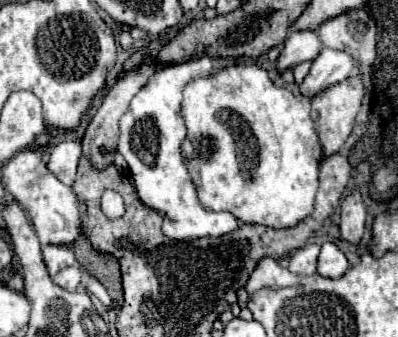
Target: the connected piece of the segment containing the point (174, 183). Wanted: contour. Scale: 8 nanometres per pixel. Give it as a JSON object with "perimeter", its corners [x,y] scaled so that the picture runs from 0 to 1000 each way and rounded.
{"perimeter":[[[510,157],[460,187],[410,193],[332,294],[324,323],[299,362],[302,407],[291,448],[319,478],[324,507],[334,513],[329,525],[349,591],[415,638],[410,691],[440,715],[555,703],[565,691],[585,691],[585,680],[601,674],[601,650],[590,638],[530,632],[500,608],[490,555],[450,454],[450,430],[465,412],[465,371],[450,341],[460,258],[490,228],[535,217],[535,187],[540,181]]]}

